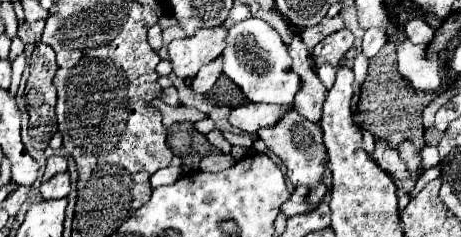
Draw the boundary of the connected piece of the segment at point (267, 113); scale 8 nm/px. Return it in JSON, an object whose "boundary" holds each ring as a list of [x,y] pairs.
{"boundary":[[[249,103],[231,109],[229,123],[247,131],[249,135],[257,133],[263,127],[273,127],[293,105],[263,105],[263,103]]]}

